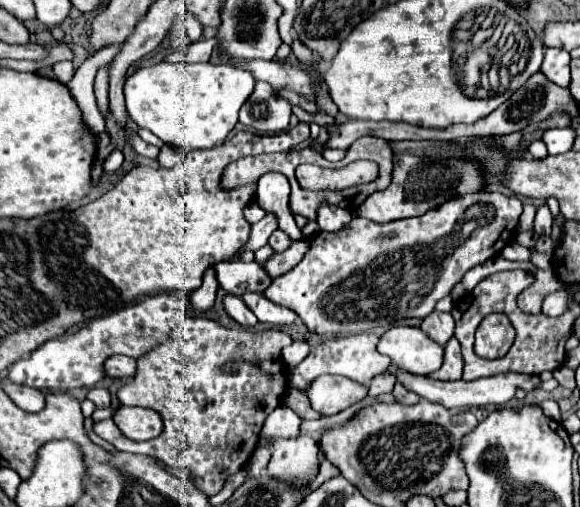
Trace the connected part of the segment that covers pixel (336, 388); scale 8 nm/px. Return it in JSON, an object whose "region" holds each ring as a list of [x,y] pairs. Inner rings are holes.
{"region":[[[322,375],[308,387],[312,407],[320,415],[336,415],[368,395],[368,387],[340,375]]]}

